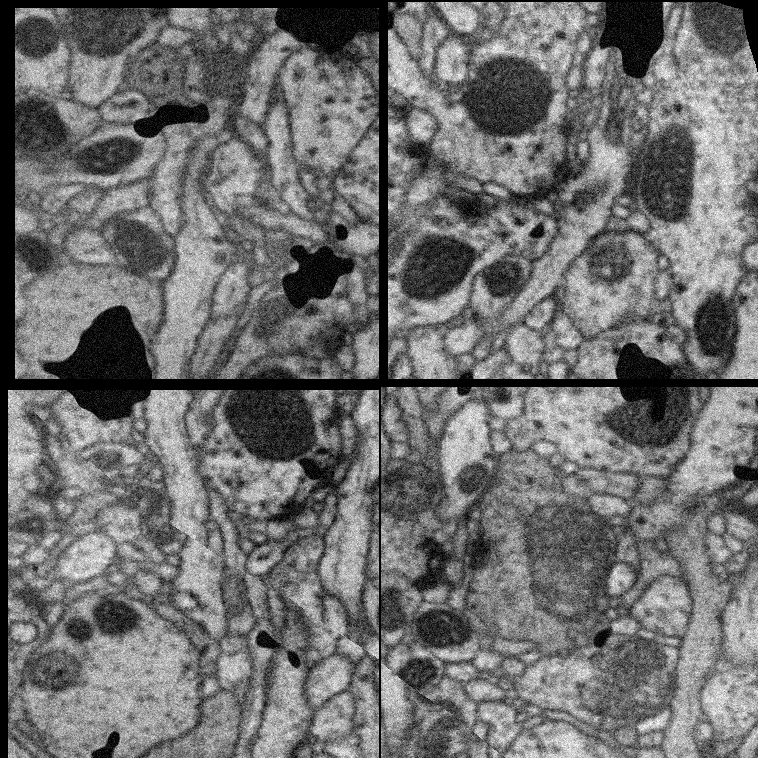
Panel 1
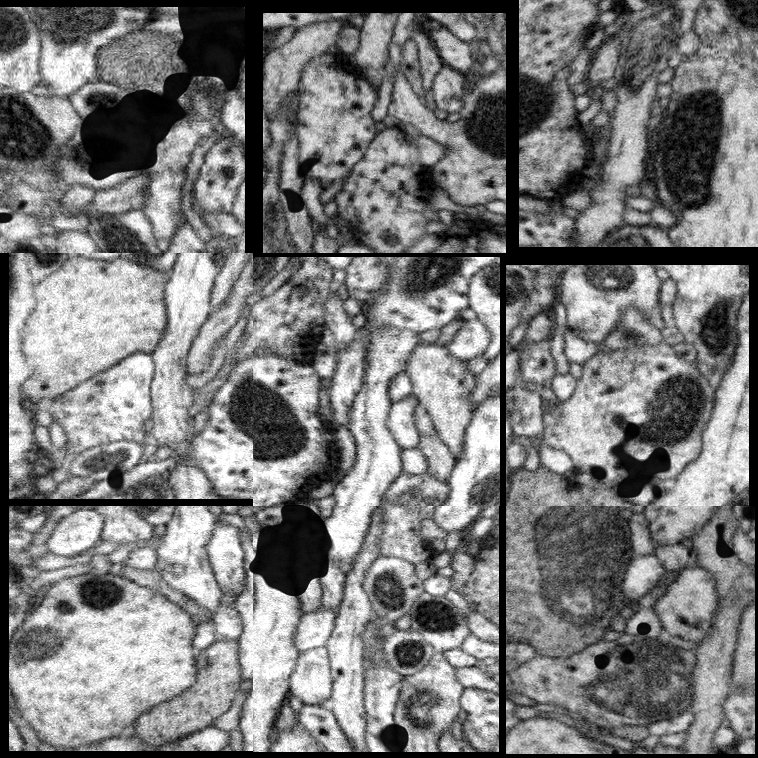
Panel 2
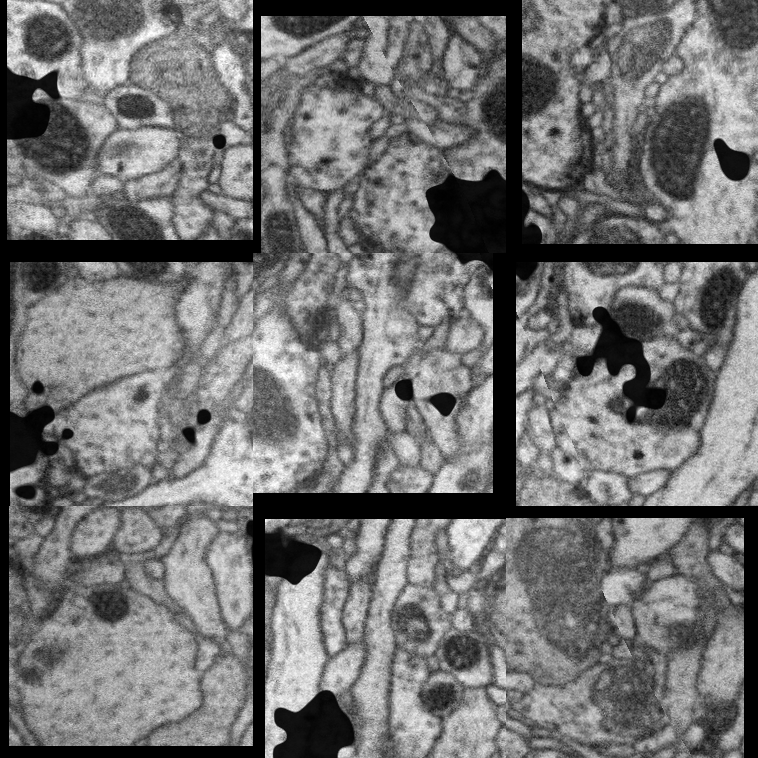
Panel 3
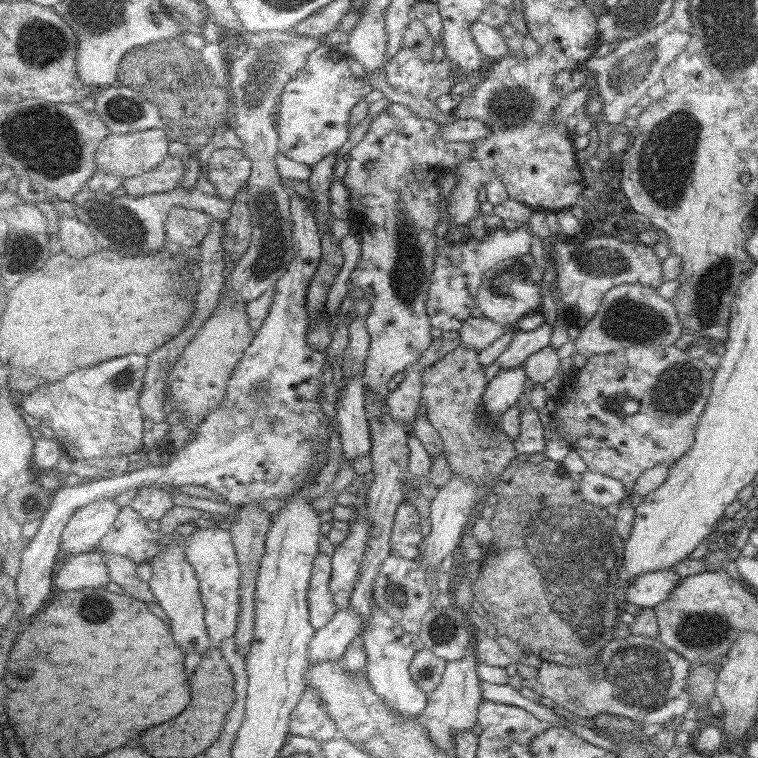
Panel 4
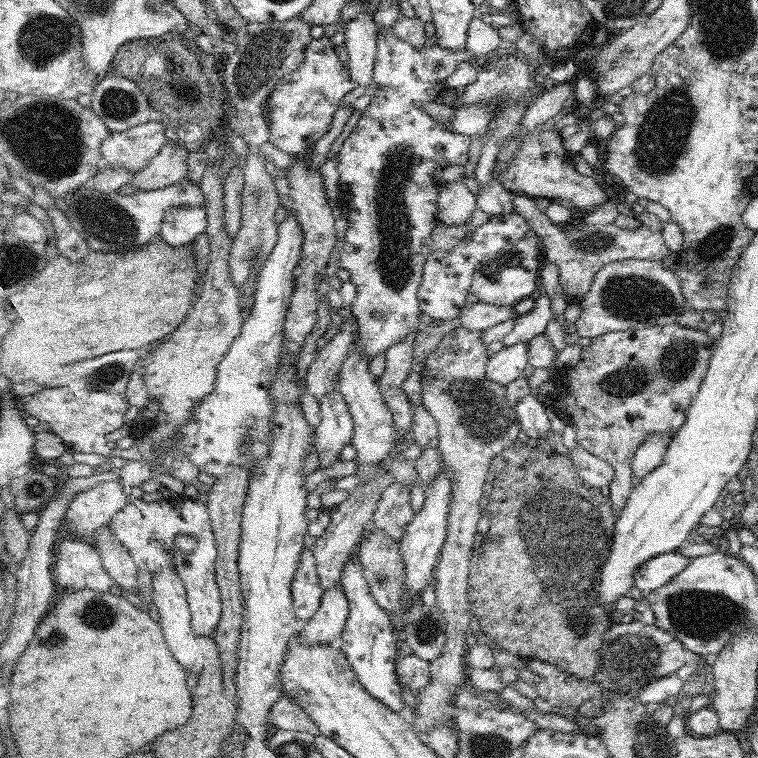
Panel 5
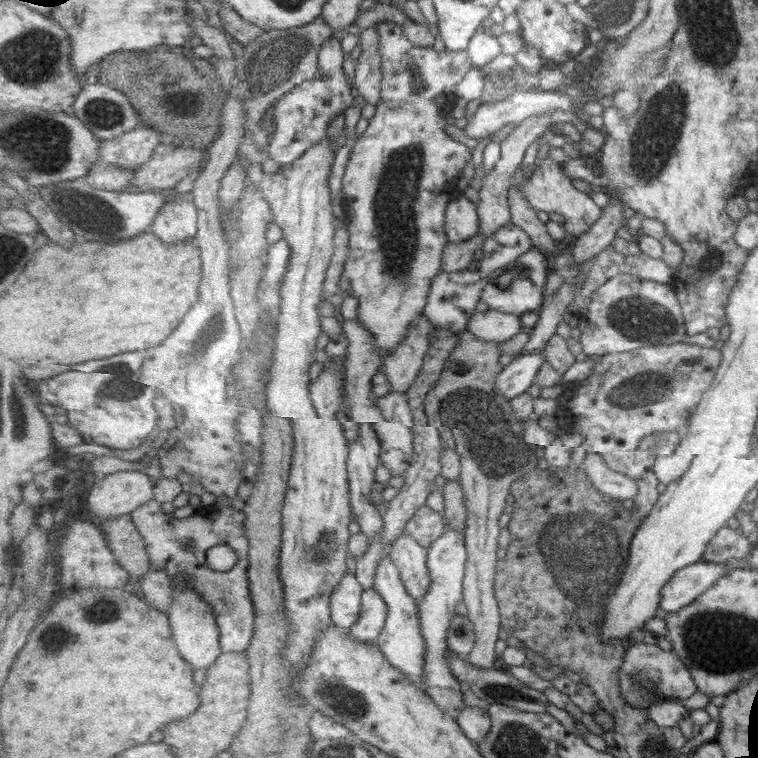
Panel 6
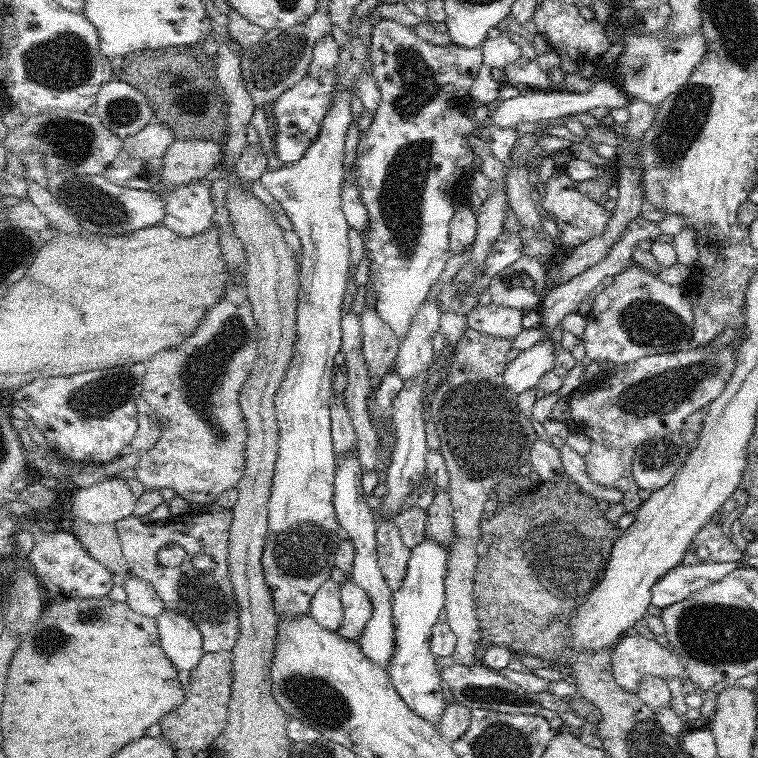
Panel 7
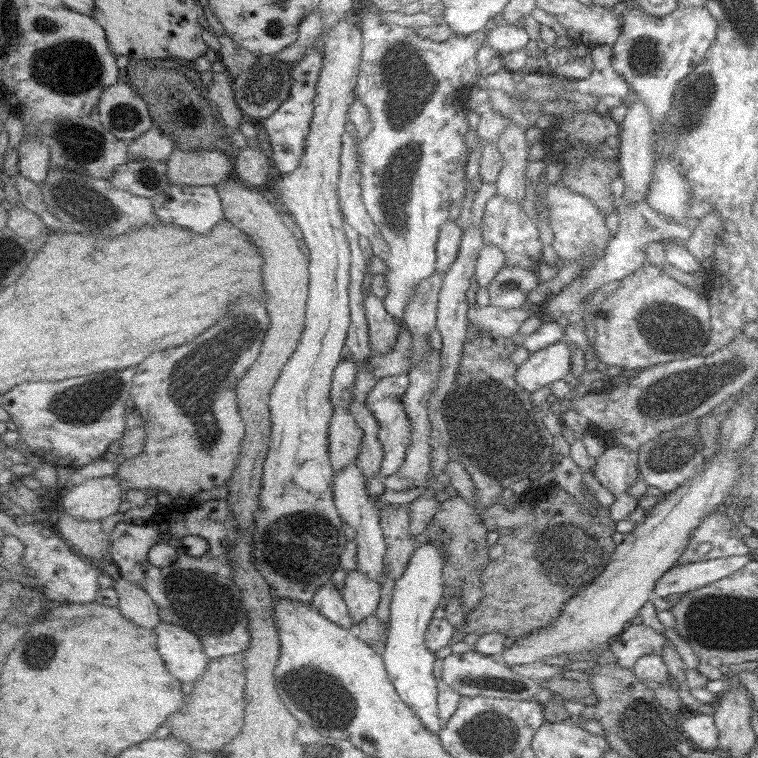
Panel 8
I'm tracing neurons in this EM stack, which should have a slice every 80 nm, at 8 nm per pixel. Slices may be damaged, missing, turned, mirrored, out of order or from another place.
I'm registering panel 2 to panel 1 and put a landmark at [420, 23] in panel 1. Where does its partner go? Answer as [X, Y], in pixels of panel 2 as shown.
[418, 54]

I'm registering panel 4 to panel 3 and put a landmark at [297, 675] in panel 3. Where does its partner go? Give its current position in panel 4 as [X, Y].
[280, 651]

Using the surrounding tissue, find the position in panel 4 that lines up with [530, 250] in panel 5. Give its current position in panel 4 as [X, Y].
[538, 263]

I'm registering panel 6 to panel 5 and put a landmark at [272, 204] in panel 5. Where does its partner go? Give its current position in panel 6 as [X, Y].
[267, 215]

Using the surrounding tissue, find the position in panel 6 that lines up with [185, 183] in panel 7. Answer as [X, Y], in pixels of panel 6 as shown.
[172, 185]

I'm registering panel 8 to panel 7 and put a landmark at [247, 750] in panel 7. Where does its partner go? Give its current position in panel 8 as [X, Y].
[258, 755]

